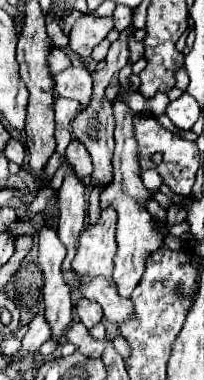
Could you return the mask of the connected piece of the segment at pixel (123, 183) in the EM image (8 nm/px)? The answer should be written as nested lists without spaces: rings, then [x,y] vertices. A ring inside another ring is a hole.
[[[127,63],[117,79],[119,79],[119,95],[113,101],[113,115],[115,115],[115,153],[113,153],[113,183],[107,191],[101,193],[101,207],[113,207],[117,211],[117,255],[115,255],[115,271],[113,271],[113,281],[119,289],[119,295],[129,297],[131,291],[137,287],[143,271],[145,271],[145,259],[155,253],[157,249],[163,247],[163,239],[167,235],[171,226],[187,219],[187,212],[182,207],[173,204],[167,211],[167,221],[165,227],[159,227],[159,221],[147,211],[147,201],[151,199],[151,193],[145,189],[141,181],[141,167],[139,167],[139,143],[135,139],[135,129],[133,129],[133,117],[135,111],[129,109],[125,103],[125,95],[133,91],[131,87],[131,63]]]

